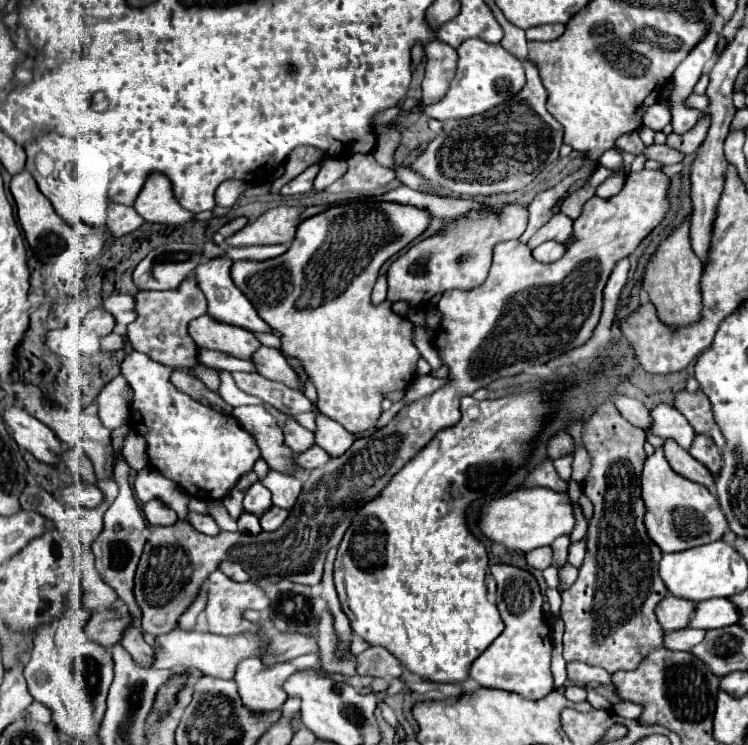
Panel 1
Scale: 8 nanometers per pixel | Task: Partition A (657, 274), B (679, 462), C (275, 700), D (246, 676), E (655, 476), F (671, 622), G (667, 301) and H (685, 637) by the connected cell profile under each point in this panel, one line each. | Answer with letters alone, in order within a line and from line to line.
A G
B
C D
E
F
H

